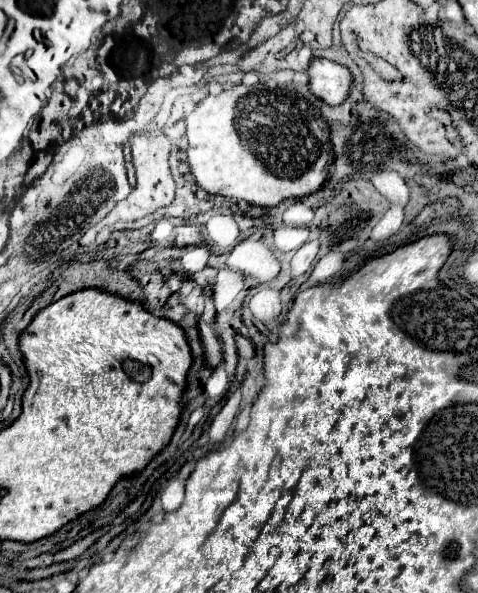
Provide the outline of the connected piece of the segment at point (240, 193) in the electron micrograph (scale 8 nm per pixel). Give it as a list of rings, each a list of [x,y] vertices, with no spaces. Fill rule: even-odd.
[[[281,76],[269,78],[269,88],[265,84],[237,84],[225,92],[219,92],[219,106],[213,108],[205,108],[207,98],[211,100],[211,96],[203,96],[203,100],[187,116],[185,134],[189,140],[185,158],[197,178],[199,188],[207,190],[209,194],[247,200],[249,204],[263,208],[277,206],[289,198],[303,198],[323,188],[333,162],[333,144],[325,118],[317,114],[317,108],[323,104],[321,100],[309,102],[293,84],[289,84],[289,80],[281,82]]]

